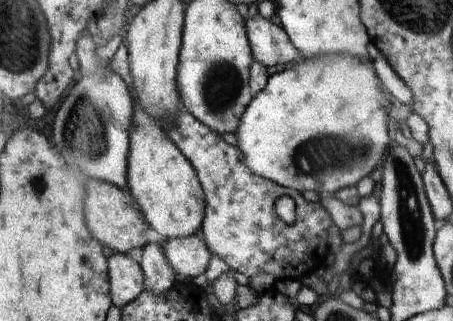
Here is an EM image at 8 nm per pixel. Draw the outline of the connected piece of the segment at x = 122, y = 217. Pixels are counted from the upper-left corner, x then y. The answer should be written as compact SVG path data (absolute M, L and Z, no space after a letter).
M88 179L88 197L84 201L84 209L88 209L88 225L92 225L92 233L100 237L102 246L109 247L114 253L127 254L130 249L144 249L162 239L149 228L127 189L120 189L104 181Z

